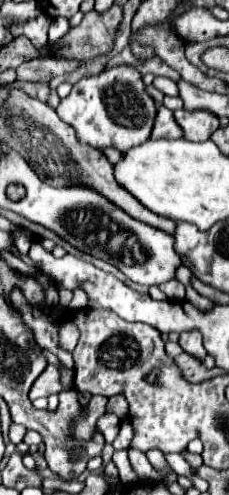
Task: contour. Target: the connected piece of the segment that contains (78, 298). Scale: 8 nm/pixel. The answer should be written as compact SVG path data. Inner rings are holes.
M74 288L74 298L72 298L72 302L70 302L70 310L82 310L82 308L86 308L88 306L88 296L86 296L86 292L82 290L82 288Z

